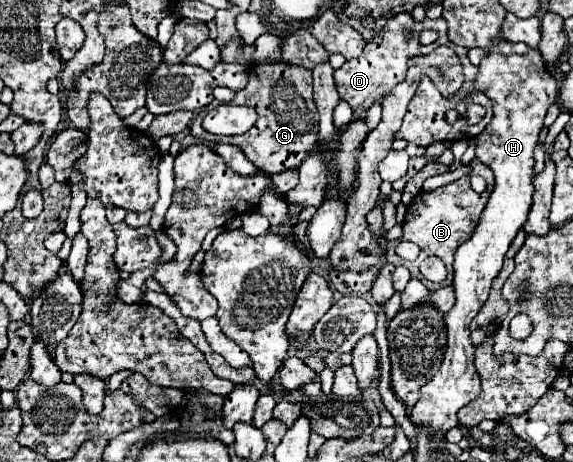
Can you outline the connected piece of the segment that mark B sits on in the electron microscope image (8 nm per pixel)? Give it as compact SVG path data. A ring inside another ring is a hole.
M476 158L470 162L470 166L472 166L472 174L480 174L480 176L484 177L487 183L486 190L484 190L482 194L476 194L476 192L470 188L470 176L466 176L466 178L460 178L460 180L456 180L456 182L452 182L452 184L446 184L446 186L442 186L442 188L436 188L436 190L432 190L432 192L420 192L418 196L414 196L412 204L410 204L408 210L406 210L406 218L404 218L404 224L402 224L402 240L408 240L408 242L418 244L420 256L418 256L414 262L402 260L402 258L398 258L396 252L394 252L394 242L388 242L388 244L386 244L386 262L388 262L388 264L392 264L392 266L406 266L406 268L410 270L412 278L418 278L420 282L424 282L424 280L422 280L424 276L422 276L420 270L418 270L420 262L422 262L424 258L428 258L428 256L438 256L438 258L446 264L446 268L448 268L448 278L446 278L442 284L444 284L444 286L450 286L450 284L452 284L452 276L454 276L454 272L452 272L454 252L456 252L456 248L458 248L462 242L466 242L466 240L472 236L474 228L476 228L478 222L480 222L482 210L484 210L484 206L486 206L486 202L488 202L488 196L490 196L495 184L492 170L488 170L488 168L486 168L484 164L480 164Z

